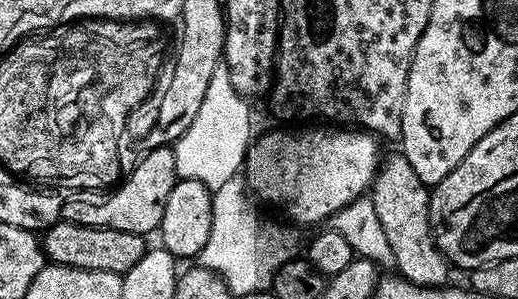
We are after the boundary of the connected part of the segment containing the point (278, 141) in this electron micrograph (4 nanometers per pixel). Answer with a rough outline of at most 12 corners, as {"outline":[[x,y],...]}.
{"outline":[[288,129],[249,144],[246,177],[300,225],[369,192],[377,138]]}

